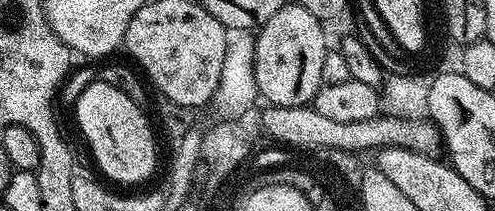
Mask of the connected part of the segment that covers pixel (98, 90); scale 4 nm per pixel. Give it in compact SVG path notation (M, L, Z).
M93 79L77 97L77 125L98 167L110 177L110 182L122 181L125 185L133 185L125 187L137 187L157 169L157 137L145 111L127 99L123 91L100 79Z

